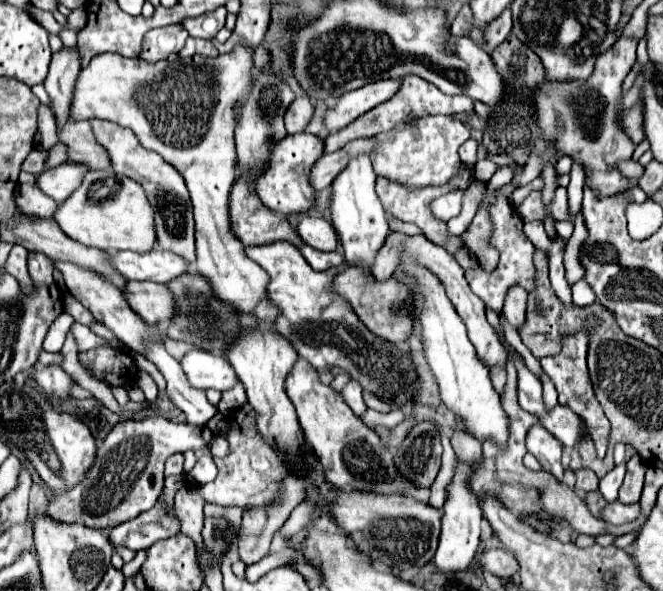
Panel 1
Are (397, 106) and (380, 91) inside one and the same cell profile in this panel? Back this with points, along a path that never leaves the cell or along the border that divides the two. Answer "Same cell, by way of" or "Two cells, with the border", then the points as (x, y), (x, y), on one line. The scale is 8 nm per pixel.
Two cells, with the border (329, 133), (341, 131), (362, 115), (380, 105), (380, 103), (391, 99), (400, 88), (402, 80)

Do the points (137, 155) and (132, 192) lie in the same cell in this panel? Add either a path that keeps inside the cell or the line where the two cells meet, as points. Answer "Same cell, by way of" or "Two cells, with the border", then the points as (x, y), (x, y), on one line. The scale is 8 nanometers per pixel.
Two cells, with the border (111, 168), (116, 175), (125, 175), (144, 188), (154, 212), (156, 247)

